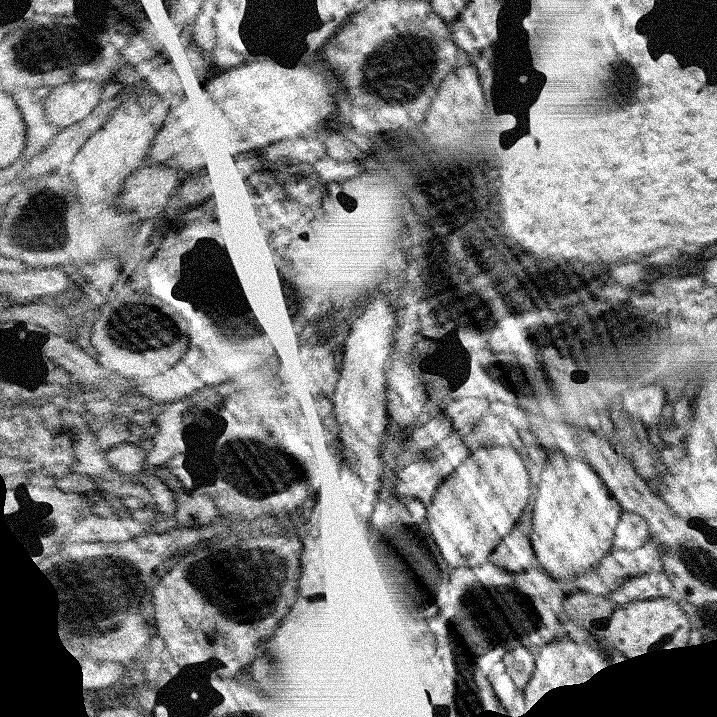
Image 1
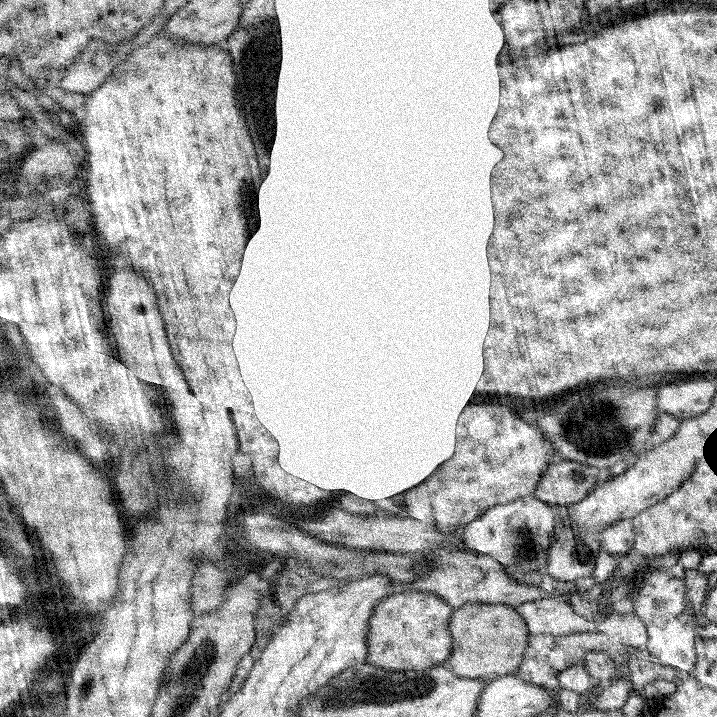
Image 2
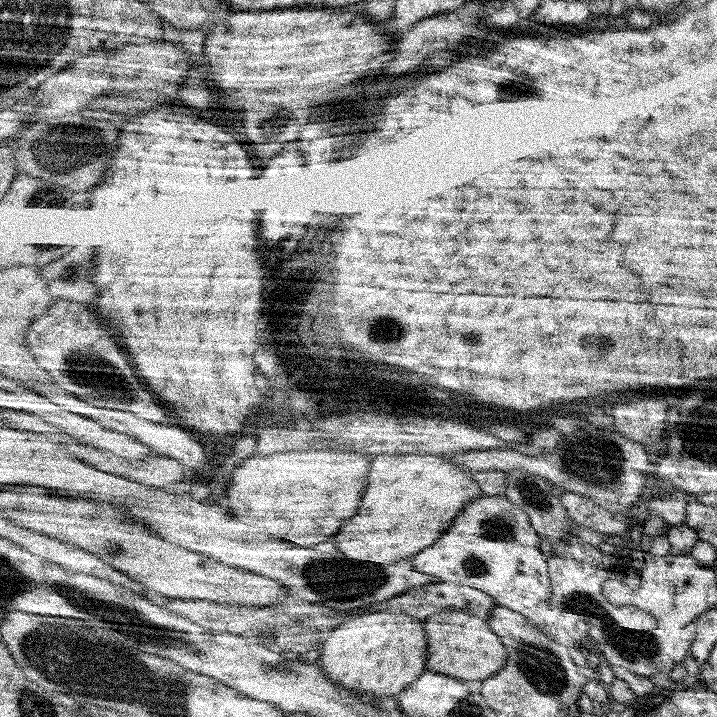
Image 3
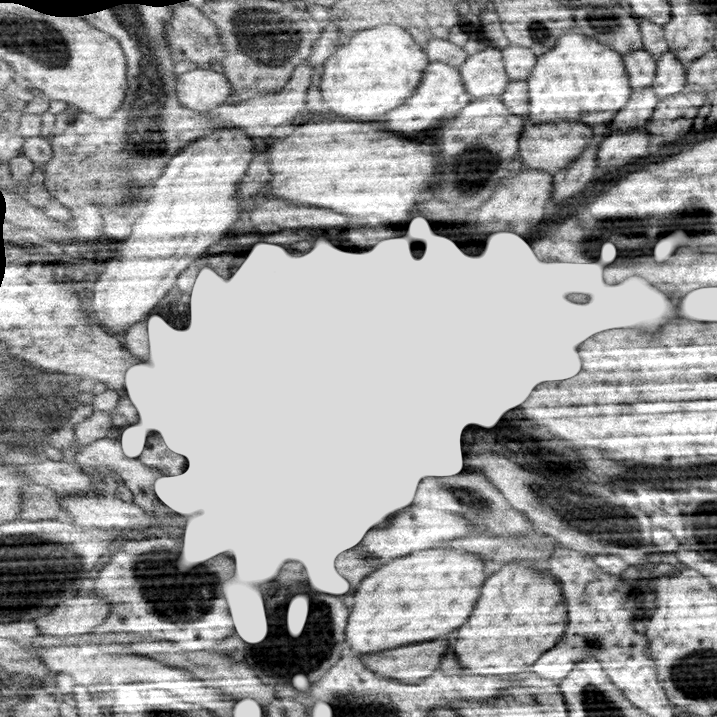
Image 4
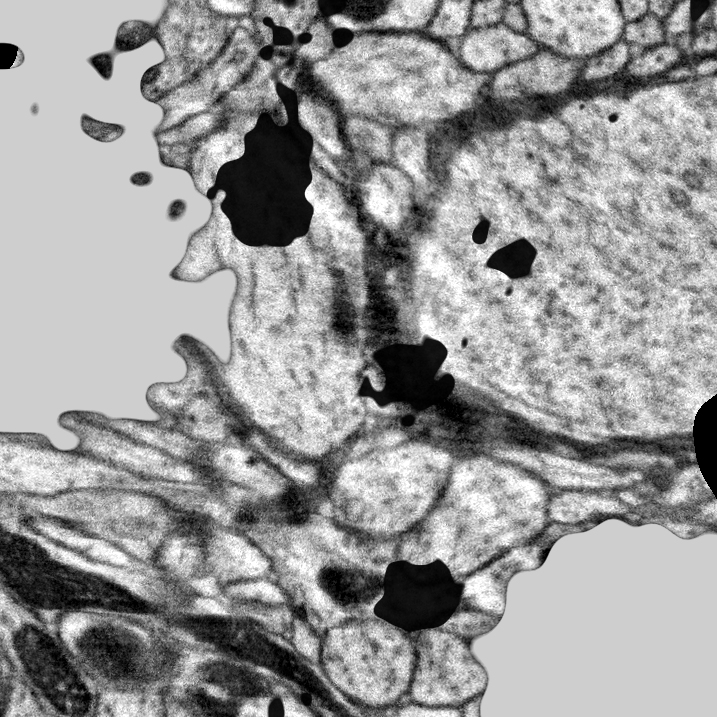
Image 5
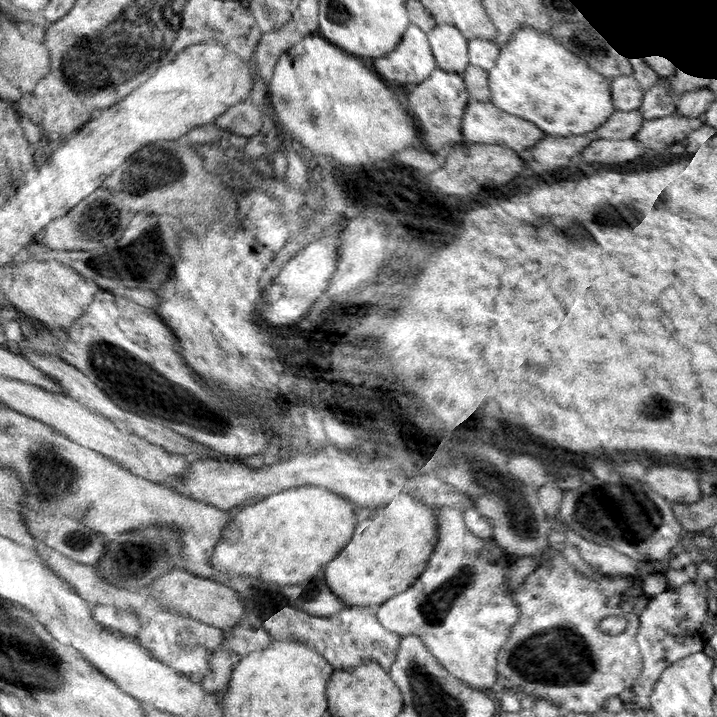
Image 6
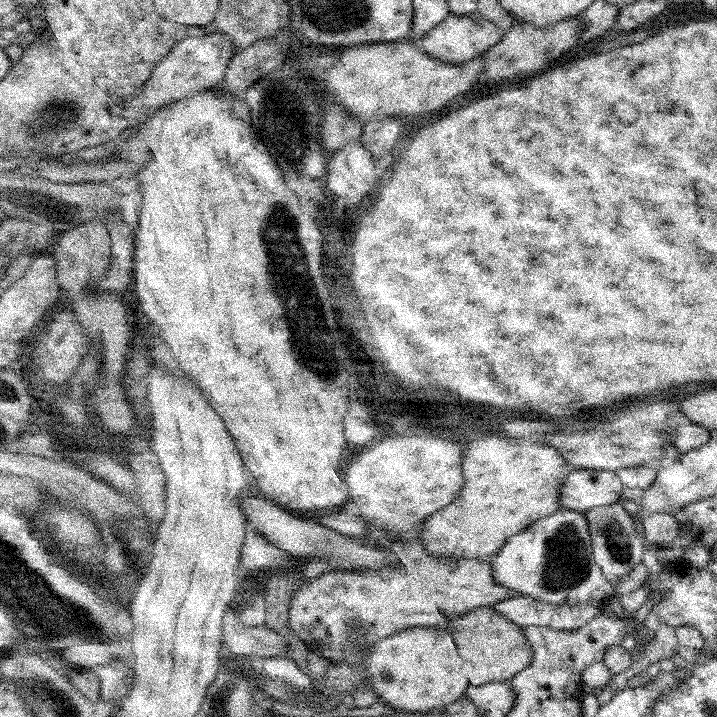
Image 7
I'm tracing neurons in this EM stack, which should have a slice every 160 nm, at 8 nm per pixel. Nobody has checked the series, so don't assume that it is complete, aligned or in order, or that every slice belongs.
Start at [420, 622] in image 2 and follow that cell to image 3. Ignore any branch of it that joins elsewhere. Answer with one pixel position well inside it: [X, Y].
[384, 653]

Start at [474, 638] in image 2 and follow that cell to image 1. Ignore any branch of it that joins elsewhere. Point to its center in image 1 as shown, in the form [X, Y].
[651, 633]

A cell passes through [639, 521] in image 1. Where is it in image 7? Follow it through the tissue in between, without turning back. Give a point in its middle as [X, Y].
[553, 561]

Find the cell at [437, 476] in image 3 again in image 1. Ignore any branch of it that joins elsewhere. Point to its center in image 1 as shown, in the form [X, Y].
[578, 508]

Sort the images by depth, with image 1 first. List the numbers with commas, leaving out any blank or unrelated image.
1, 4, 6, 3, 5, 7, 2

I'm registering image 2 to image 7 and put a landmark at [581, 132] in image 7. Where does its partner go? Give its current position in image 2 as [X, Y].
[563, 123]

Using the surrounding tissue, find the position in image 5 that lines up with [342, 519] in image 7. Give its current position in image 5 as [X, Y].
[333, 485]

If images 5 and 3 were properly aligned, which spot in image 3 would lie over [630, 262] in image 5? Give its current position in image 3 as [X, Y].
[537, 222]

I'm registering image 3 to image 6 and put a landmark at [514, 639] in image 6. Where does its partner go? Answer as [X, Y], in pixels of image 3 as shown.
[546, 592]

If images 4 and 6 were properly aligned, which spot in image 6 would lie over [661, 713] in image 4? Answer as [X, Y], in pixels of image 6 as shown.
[478, 690]

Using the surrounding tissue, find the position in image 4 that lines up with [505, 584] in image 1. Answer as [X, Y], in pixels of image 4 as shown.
[399, 688]

